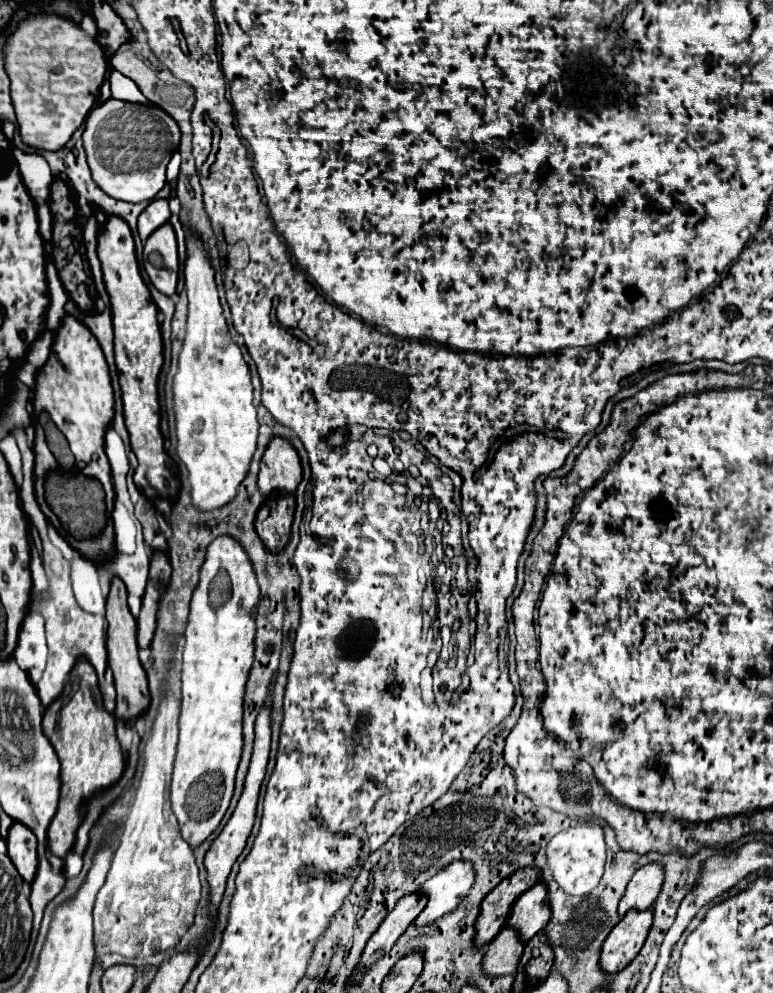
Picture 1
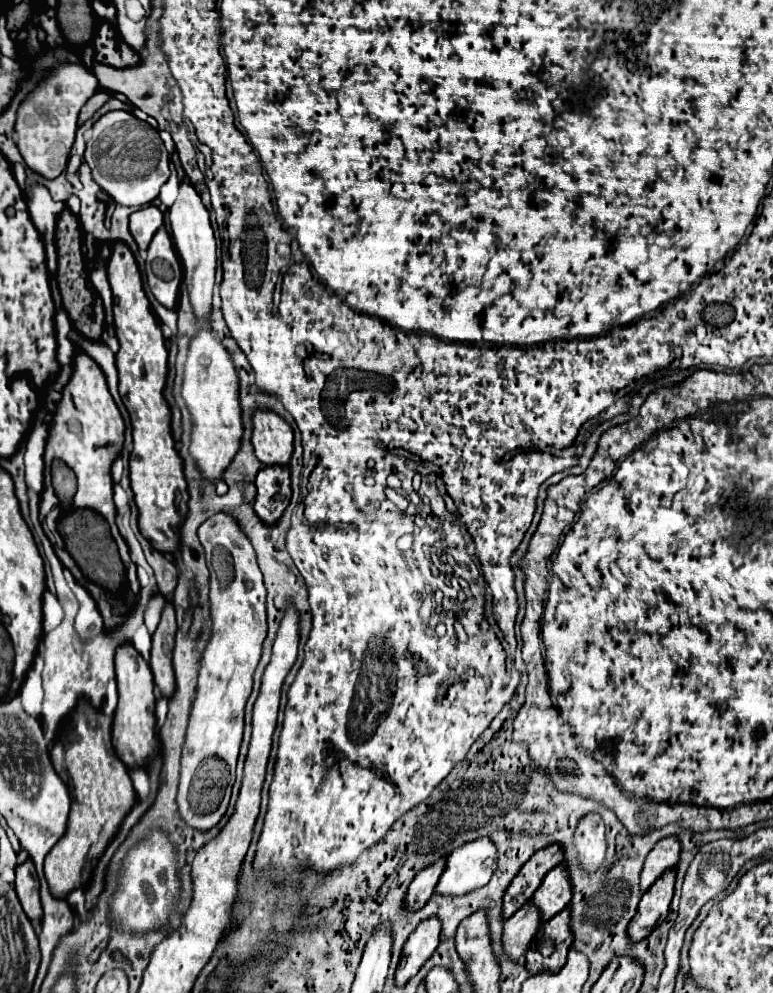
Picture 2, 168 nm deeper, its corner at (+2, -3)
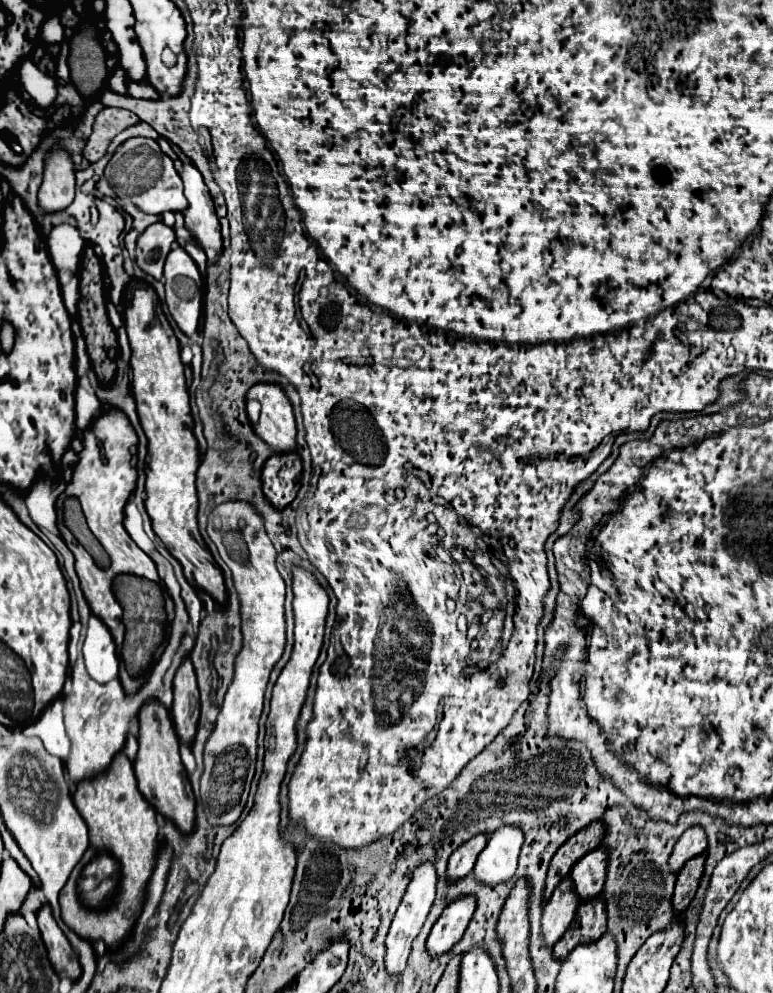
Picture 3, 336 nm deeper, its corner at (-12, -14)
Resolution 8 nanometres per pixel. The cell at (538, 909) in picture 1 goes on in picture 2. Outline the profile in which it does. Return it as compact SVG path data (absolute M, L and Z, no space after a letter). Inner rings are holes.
M556 865L540 883L536 893L532 895L530 903L540 911L542 923L546 923L550 917L558 915L570 901L572 891L566 875L564 865Z

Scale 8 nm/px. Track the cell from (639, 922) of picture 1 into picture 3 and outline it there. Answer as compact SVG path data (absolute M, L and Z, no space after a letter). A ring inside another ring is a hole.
M706 852L702 856L696 856L692 860L688 860L682 870L678 872L678 880L676 880L676 890L674 890L674 912L684 912L686 906L690 904L690 900L694 898L702 872L704 872L704 862L706 862Z

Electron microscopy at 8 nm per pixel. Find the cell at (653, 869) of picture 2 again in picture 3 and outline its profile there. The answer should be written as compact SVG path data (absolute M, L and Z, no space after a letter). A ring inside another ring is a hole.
M690 826L690 828L678 838L678 842L676 842L676 846L674 846L674 852L672 852L672 856L670 856L670 868L672 868L672 872L678 872L680 866L682 866L686 860L702 854L702 852L706 850L706 846L708 846L708 842L706 842L706 832L704 832L704 828L702 828L702 826Z

